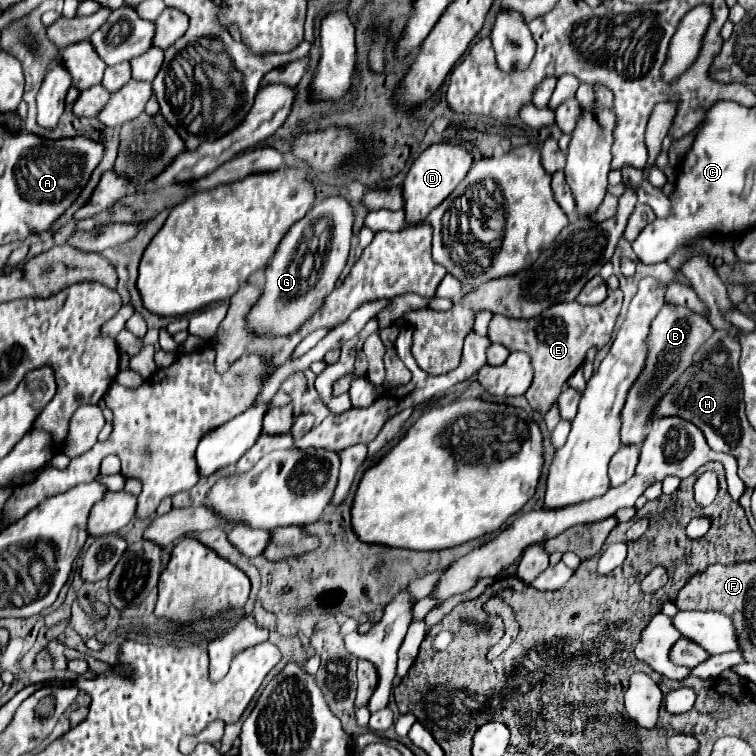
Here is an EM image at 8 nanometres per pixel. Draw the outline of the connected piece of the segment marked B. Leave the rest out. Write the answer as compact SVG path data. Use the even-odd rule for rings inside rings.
M666 304L656 320L650 326L650 336L648 336L648 354L646 354L646 364L638 376L638 380L632 384L628 396L626 396L626 404L620 412L622 418L622 444L642 444L646 434L648 434L648 426L652 424L650 416L654 416L654 408L658 408L658 400L662 400L662 396L668 392L670 384L674 384L674 380L678 380L678 376L692 364L694 352L698 352L698 346L702 346L710 336L712 336L714 328L710 326L710 322L700 316L694 314L690 308L680 306L680 304Z

